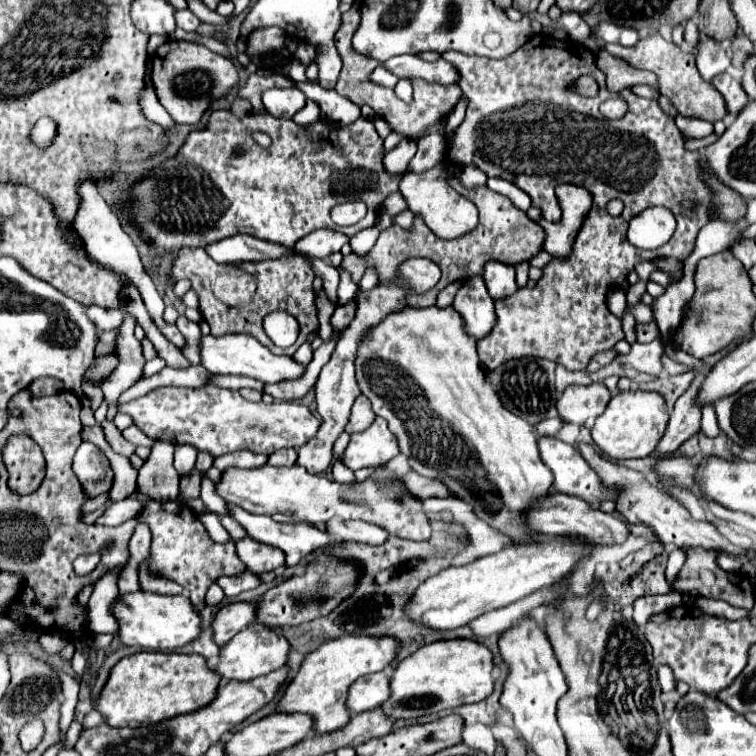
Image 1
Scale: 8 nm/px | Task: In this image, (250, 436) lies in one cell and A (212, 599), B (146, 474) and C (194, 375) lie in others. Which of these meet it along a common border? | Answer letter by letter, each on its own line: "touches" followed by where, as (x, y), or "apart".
A: apart
B: touches (165, 441)
C: touches (163, 385)

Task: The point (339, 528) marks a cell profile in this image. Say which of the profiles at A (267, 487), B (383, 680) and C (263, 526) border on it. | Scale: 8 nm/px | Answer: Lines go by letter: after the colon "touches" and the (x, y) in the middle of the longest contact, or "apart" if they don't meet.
A: touches (360, 520)
B: apart
C: touches (329, 533)

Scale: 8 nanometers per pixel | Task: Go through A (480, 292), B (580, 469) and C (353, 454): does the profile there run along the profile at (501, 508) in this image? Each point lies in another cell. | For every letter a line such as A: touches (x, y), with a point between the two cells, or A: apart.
A: touches (463, 323)
B: touches (544, 463)
C: touches (390, 430)

